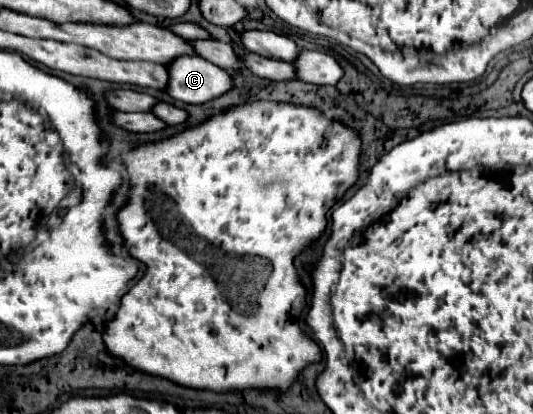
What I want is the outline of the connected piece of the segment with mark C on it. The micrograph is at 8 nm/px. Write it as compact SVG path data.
M183 56L169 66L167 94L187 104L205 104L233 90L233 78L227 70L203 60L201 56Z

